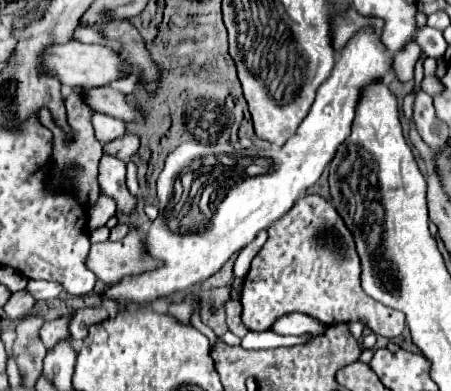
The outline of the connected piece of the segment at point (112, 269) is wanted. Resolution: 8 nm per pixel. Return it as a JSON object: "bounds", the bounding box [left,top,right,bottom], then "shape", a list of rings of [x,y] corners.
{"bounds":[88,230,156,284],"shape":[[[130,230],[130,234],[120,242],[102,242],[92,244],[88,254],[88,268],[96,274],[98,280],[112,284],[128,274],[140,274],[156,266],[144,254],[142,234]]]}

